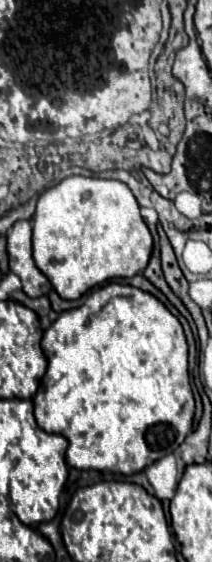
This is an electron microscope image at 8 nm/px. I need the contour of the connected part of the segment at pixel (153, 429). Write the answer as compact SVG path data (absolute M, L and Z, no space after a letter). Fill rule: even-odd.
M121 283L95 289L81 307L59 315L43 333L41 349L49 365L33 397L35 419L43 431L59 433L69 441L65 459L71 467L133 475L185 441L195 411L187 371L187 339L177 317L151 293Z

